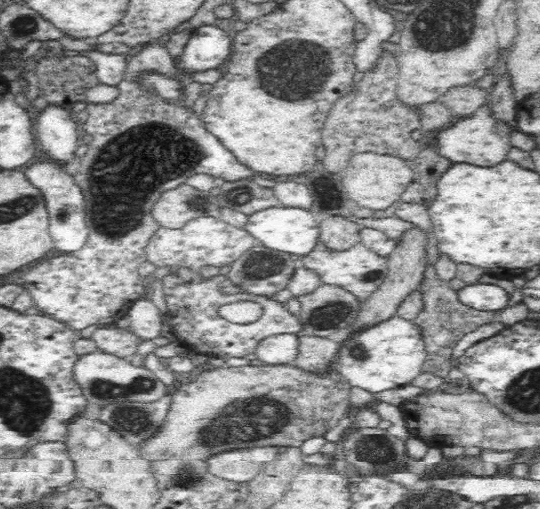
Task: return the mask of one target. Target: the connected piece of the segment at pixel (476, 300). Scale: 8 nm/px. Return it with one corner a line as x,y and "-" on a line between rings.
496,284
467,285
458,295
464,305
483,312
499,312
510,303
510,294

